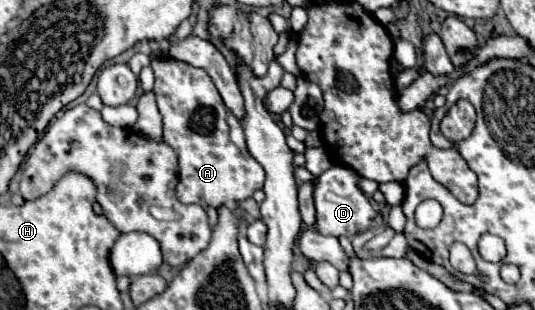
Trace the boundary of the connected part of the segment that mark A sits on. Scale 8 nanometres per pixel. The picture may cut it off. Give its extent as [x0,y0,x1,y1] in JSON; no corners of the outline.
[151,56,265,208]

